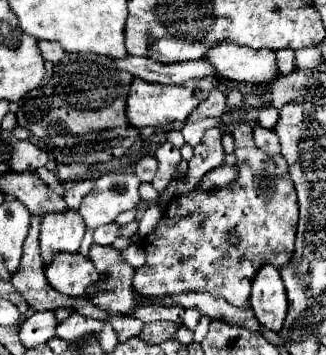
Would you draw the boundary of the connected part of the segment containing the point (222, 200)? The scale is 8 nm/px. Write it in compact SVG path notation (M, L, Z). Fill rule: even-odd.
M242 122L234 128L232 132L232 138L234 138L234 144L236 144L236 150L234 150L234 156L238 158L236 160L236 168L238 168L238 178L234 182L230 182L228 186L222 186L222 188L214 188L214 190L204 190L204 188L196 188L194 192L190 194L182 194L178 198L174 198L170 202L170 206L164 208L164 214L156 226L156 230L152 234L148 234L144 238L144 250L146 250L146 264L142 268L136 270L136 276L134 276L134 292L144 296L144 298L166 298L166 296L176 296L176 294L182 294L182 292L206 292L206 294L212 294L212 296L220 296L224 298L226 302L232 302L232 306L240 306L240 308L246 308L248 306L248 300L250 300L250 286L252 286L252 278L256 276L256 270L260 270L260 266L264 264L272 264L276 268L284 266L290 258L292 258L292 252L294 252L294 240L296 240L296 224L298 224L298 198L296 198L296 190L292 186L292 178L288 174L288 164L284 162L284 156L282 154L276 154L276 156L270 156L266 154L264 150L260 150L256 144L254 144L254 136L252 136L252 124L250 122Z

